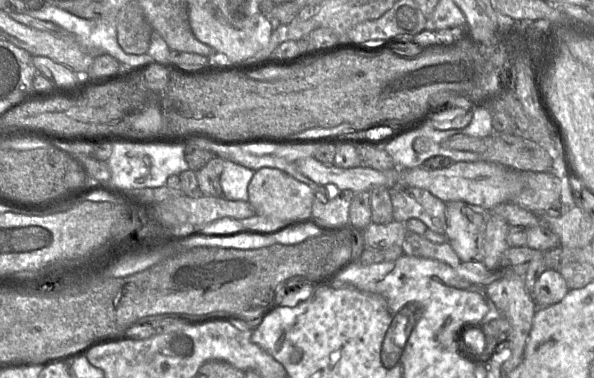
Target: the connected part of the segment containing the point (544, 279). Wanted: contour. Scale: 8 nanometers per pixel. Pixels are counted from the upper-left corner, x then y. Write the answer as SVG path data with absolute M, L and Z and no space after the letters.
M550 268L541 274L531 296L537 307L546 307L561 301L568 292L568 285L561 273Z

